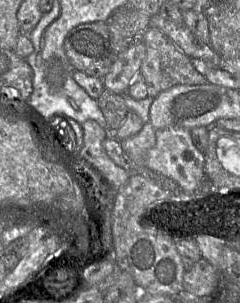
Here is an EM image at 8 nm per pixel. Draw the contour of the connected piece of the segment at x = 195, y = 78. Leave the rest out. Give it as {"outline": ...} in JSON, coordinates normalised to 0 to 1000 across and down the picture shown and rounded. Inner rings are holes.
{"outline":[[[625,86],[600,112],[596,142],[608,175],[583,238],[604,261],[617,317],[646,323],[742,277],[829,281],[867,271],[808,224],[796,191],[658,92]]]}

